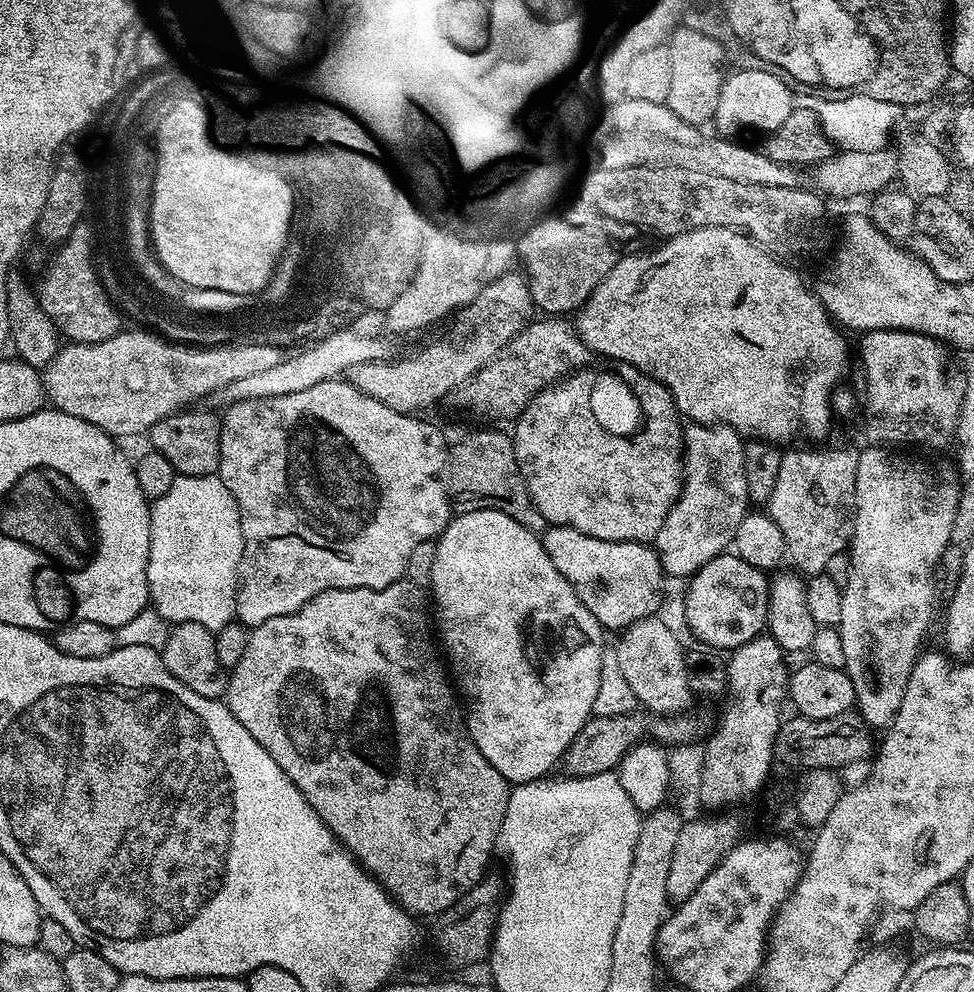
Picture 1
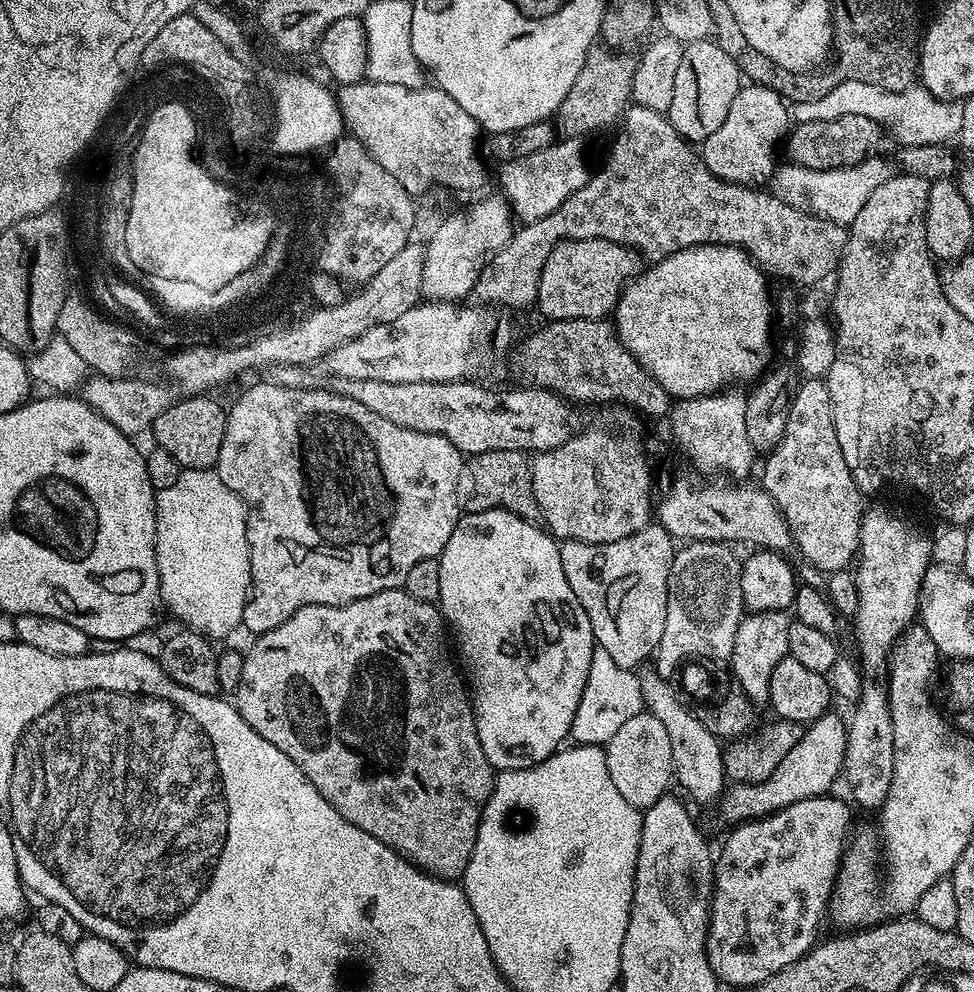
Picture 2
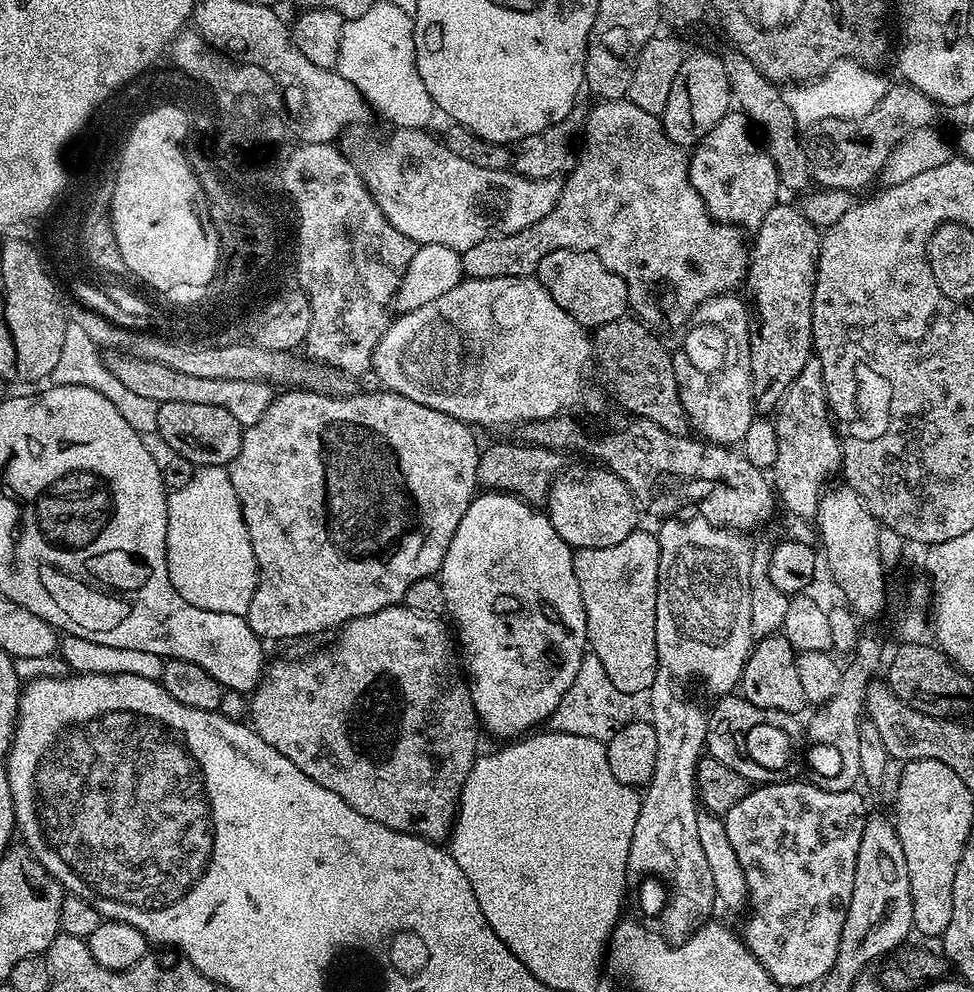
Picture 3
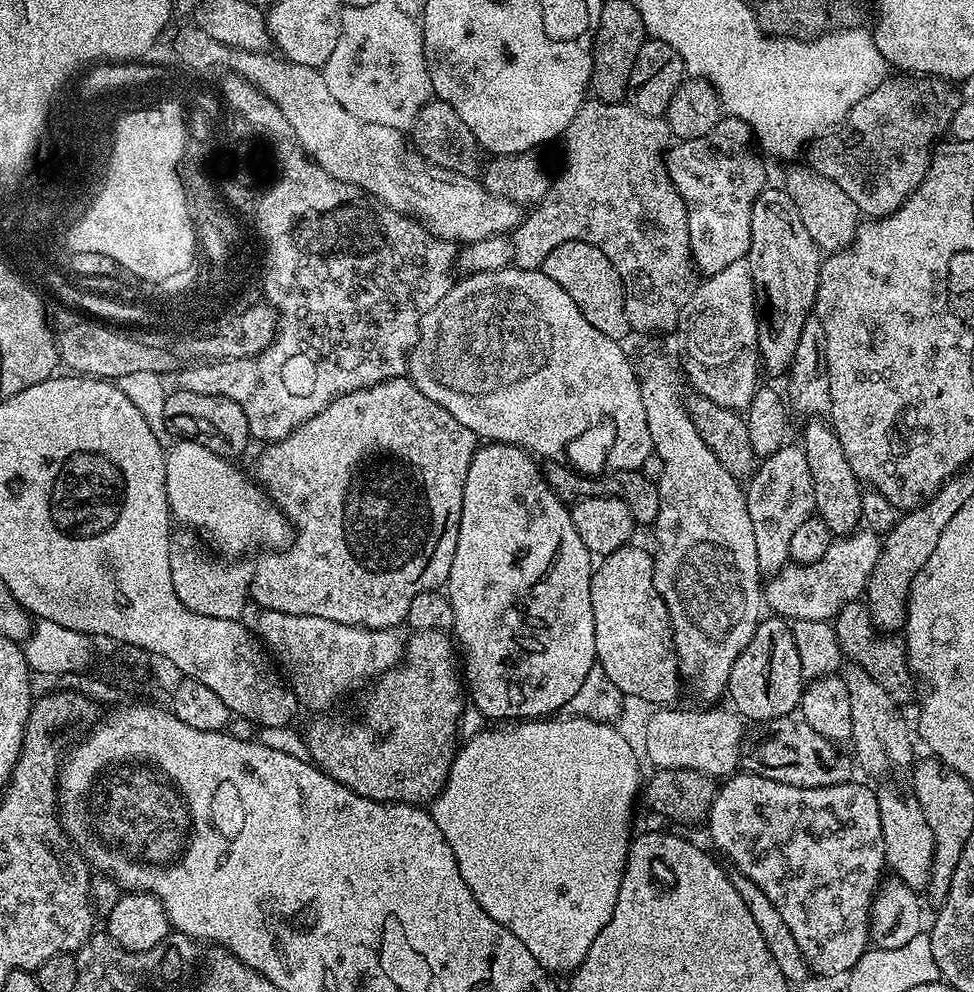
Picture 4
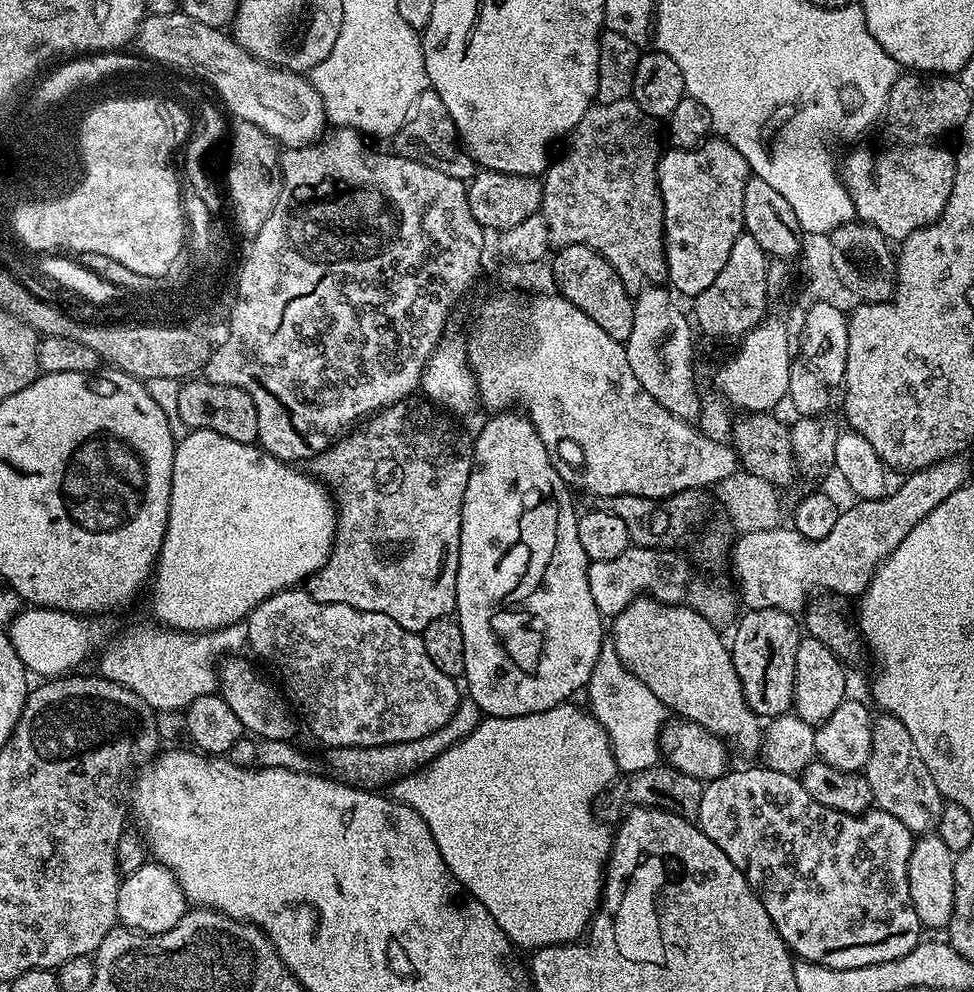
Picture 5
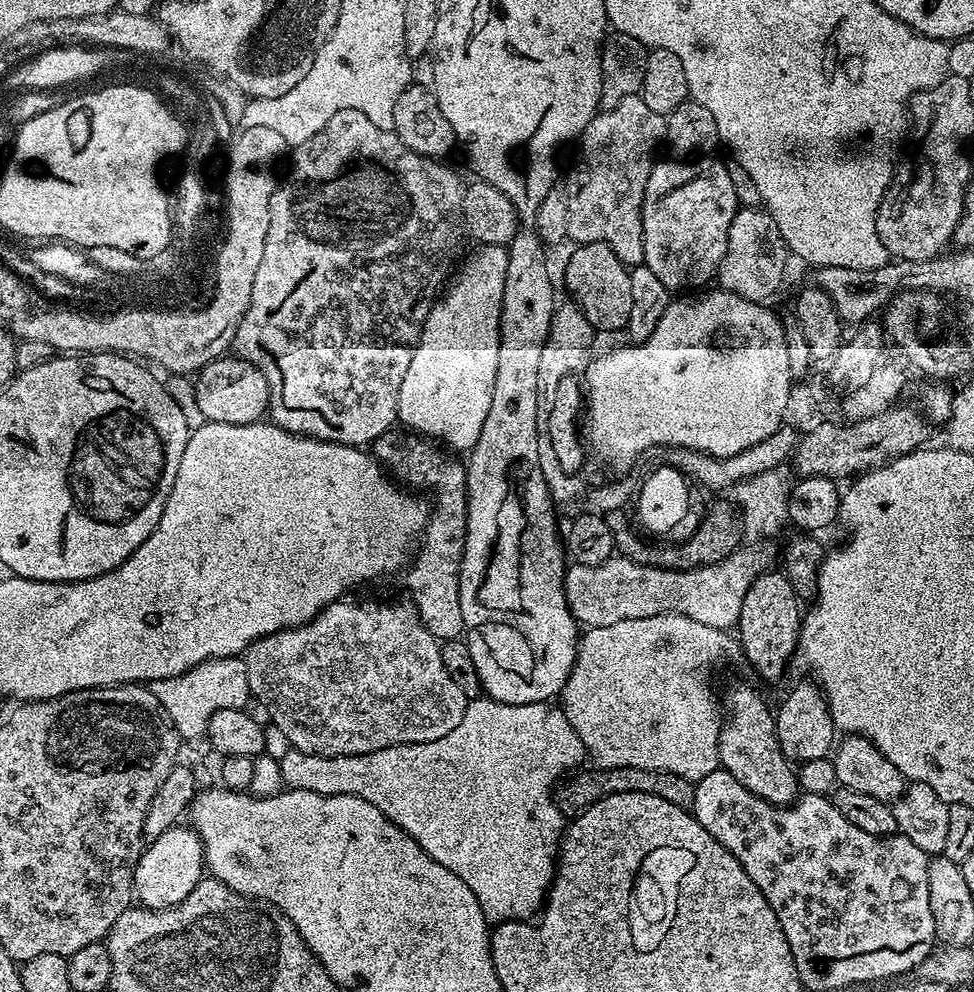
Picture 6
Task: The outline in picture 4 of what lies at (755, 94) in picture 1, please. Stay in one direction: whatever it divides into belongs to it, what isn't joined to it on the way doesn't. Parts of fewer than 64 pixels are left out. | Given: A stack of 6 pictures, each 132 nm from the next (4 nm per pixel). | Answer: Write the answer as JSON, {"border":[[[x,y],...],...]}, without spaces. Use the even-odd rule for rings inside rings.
{"border":[[[729,115],[719,120],[710,134],[680,140],[667,149],[668,177],[686,206],[692,262],[705,277],[726,270],[730,262],[738,262],[748,255],[750,214],[758,194],[766,186],[764,164],[759,155],[751,128],[744,120]]]}

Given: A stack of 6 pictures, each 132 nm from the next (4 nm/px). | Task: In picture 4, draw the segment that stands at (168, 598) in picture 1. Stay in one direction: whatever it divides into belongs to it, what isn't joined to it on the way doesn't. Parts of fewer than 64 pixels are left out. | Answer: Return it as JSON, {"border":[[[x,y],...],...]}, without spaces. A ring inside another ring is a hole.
{"border":[[[173,549],[171,556],[171,581],[174,582],[175,594],[187,609],[206,617],[237,620],[242,616],[245,606],[248,606],[252,569],[248,564],[240,562],[224,562],[218,564],[202,560],[188,550]]]}

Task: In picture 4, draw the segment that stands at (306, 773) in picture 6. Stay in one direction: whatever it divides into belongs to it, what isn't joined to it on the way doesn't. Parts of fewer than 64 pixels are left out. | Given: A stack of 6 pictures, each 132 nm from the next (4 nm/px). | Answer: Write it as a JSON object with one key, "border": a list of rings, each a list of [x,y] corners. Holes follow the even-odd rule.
{"border":[[[565,715],[564,720],[556,719],[560,718],[529,718],[511,726],[493,727],[496,728],[493,732],[485,730],[474,738],[464,740],[452,759],[443,790],[431,801],[430,811],[434,822],[438,822],[438,830],[442,830],[446,842],[450,842],[454,862],[458,862],[458,874],[462,874],[466,886],[470,886],[470,894],[478,898],[478,906],[482,906],[482,910],[486,910],[494,922],[506,926],[506,930],[510,930],[514,938],[518,938],[549,973],[571,974],[584,961],[590,946],[594,946],[594,938],[598,938],[602,926],[610,922],[614,914],[614,902],[618,902],[618,890],[622,886],[622,874],[628,861],[628,846],[634,836],[632,803],[638,800],[642,792],[642,760],[640,756],[636,757],[631,742],[611,723],[571,715]]]}

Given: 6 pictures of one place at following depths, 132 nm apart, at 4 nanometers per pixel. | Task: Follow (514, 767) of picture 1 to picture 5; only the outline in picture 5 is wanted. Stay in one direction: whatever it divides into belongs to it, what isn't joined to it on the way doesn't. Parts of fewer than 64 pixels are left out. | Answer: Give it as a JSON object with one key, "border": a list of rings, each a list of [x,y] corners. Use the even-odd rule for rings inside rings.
{"border":[[[500,410],[492,416],[480,428],[480,433],[475,433],[474,447],[472,449],[472,473],[470,474],[470,482],[466,482],[466,494],[462,502],[462,530],[460,531],[460,557],[458,558],[458,586],[456,587],[456,610],[455,619],[460,622],[462,630],[462,638],[464,639],[464,674],[463,683],[468,683],[467,695],[475,704],[480,707],[481,713],[485,717],[490,716],[525,716],[526,714],[538,714],[542,710],[550,710],[554,706],[563,704],[573,699],[572,695],[576,691],[587,689],[588,679],[592,677],[594,666],[600,657],[602,646],[606,643],[606,624],[602,619],[598,606],[594,606],[594,598],[590,598],[590,582],[588,581],[588,565],[590,563],[586,550],[582,550],[582,542],[578,542],[578,511],[572,505],[572,496],[568,493],[568,488],[564,485],[564,480],[560,477],[560,472],[556,469],[553,453],[546,450],[546,446],[542,442],[542,438],[538,438],[538,430],[534,430],[534,426],[528,420],[527,415],[521,414],[516,410]]]}

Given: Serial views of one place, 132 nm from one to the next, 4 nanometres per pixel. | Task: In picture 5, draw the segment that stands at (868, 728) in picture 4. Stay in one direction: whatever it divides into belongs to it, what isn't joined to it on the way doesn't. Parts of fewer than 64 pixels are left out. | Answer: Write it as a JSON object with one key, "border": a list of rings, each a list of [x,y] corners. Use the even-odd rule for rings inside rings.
{"border":[[[888,714],[873,719],[870,758],[862,769],[862,775],[870,782],[872,802],[879,811],[894,814],[894,818],[914,834],[928,834],[939,829],[945,797],[940,795],[938,786],[934,786],[934,778],[926,762],[922,762],[914,738],[910,738],[900,720]]]}

